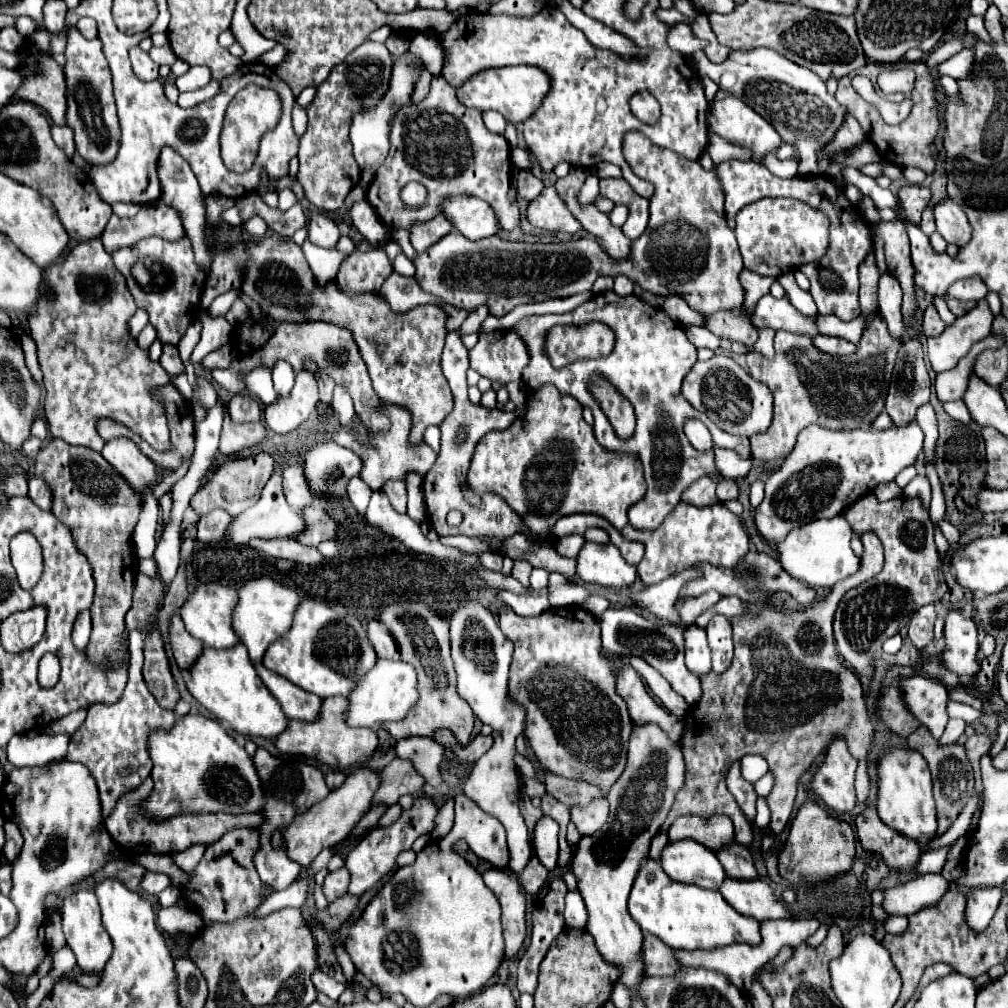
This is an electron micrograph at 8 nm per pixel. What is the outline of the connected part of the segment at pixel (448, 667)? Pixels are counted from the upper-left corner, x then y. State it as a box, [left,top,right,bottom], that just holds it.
[378,598,474,744]

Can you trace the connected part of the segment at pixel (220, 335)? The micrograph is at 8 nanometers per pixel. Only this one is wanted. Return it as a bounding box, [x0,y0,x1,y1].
[190,310,234,364]

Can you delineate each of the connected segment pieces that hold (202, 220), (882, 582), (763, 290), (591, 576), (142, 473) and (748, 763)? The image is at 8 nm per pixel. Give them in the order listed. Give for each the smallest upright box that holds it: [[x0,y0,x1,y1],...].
[[158,148,212,278],[834,494,946,694],[740,270,776,308],[576,542,636,588],[102,438,156,490],[741,755,768,782]]

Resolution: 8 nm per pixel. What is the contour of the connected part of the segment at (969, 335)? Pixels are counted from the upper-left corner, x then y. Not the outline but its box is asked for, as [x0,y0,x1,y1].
[928,300,994,372]

